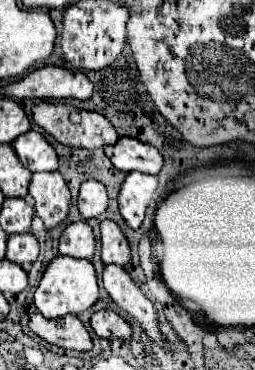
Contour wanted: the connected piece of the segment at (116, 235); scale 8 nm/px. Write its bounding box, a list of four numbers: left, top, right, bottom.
[100,219,130,269]

